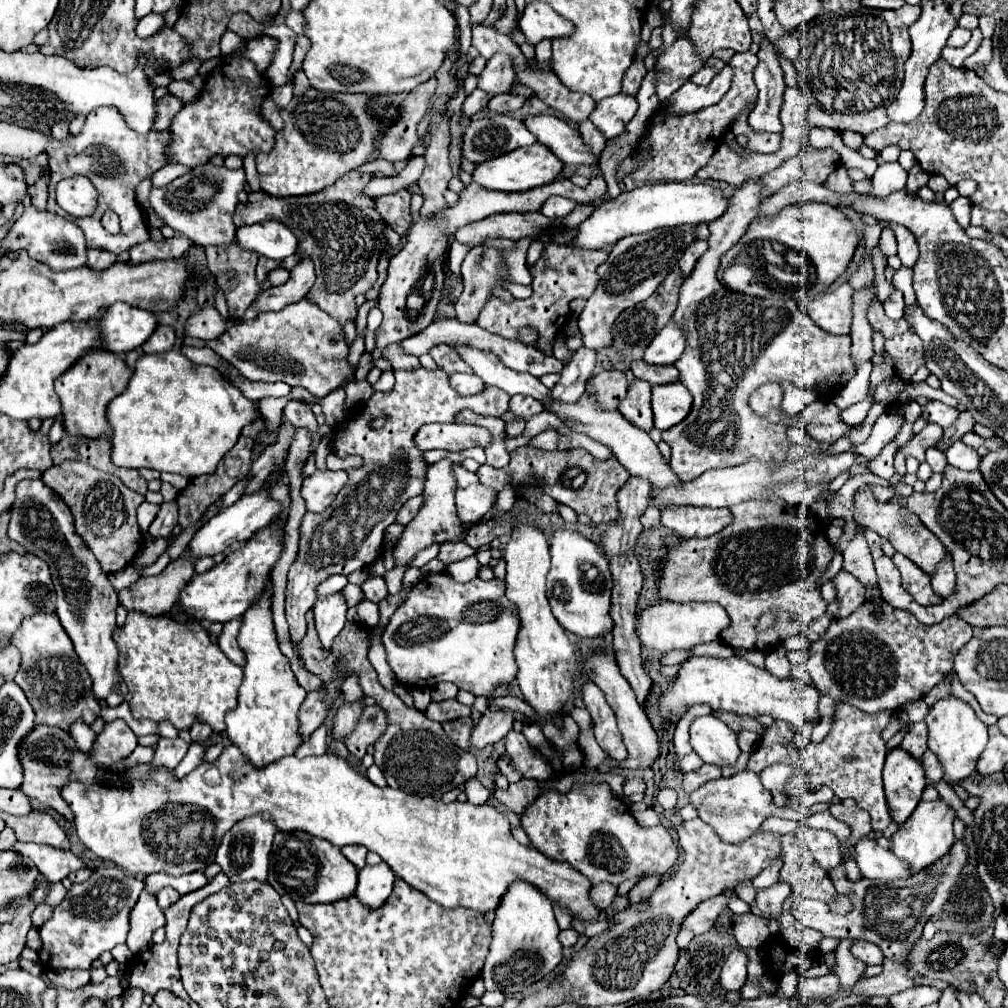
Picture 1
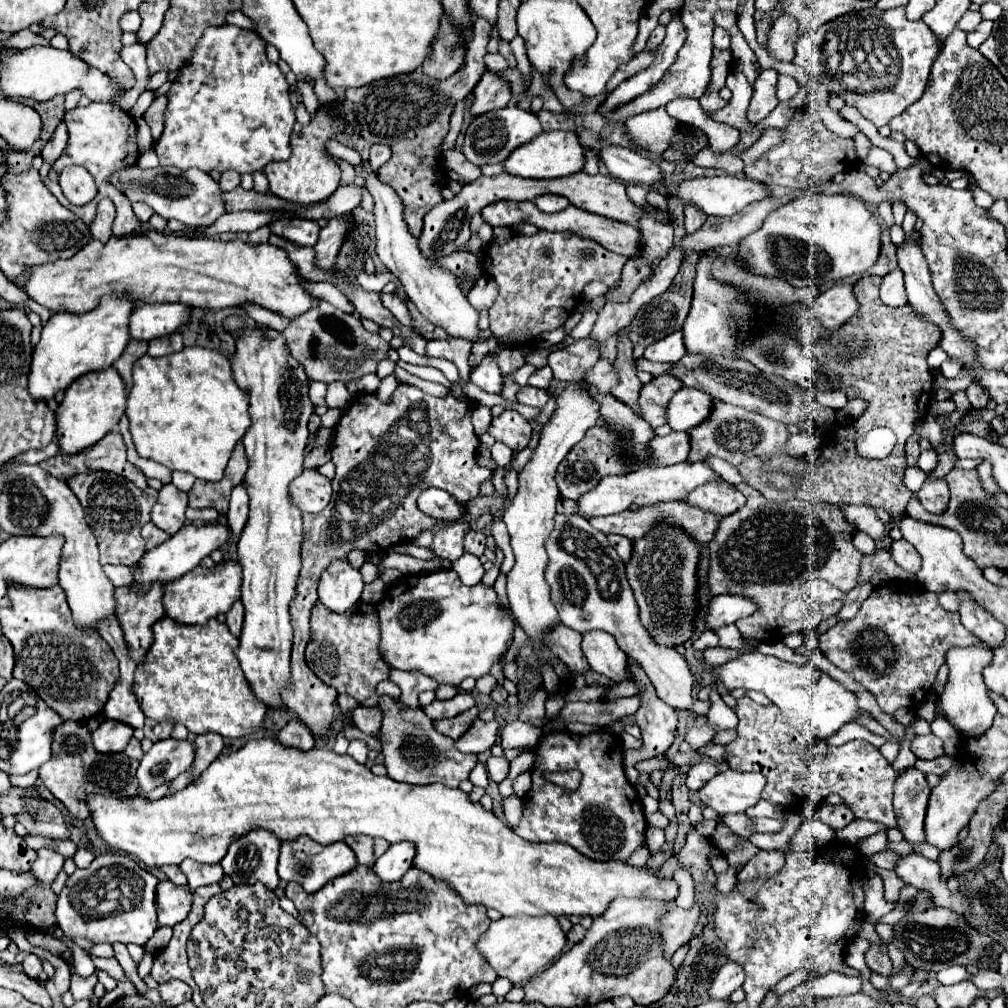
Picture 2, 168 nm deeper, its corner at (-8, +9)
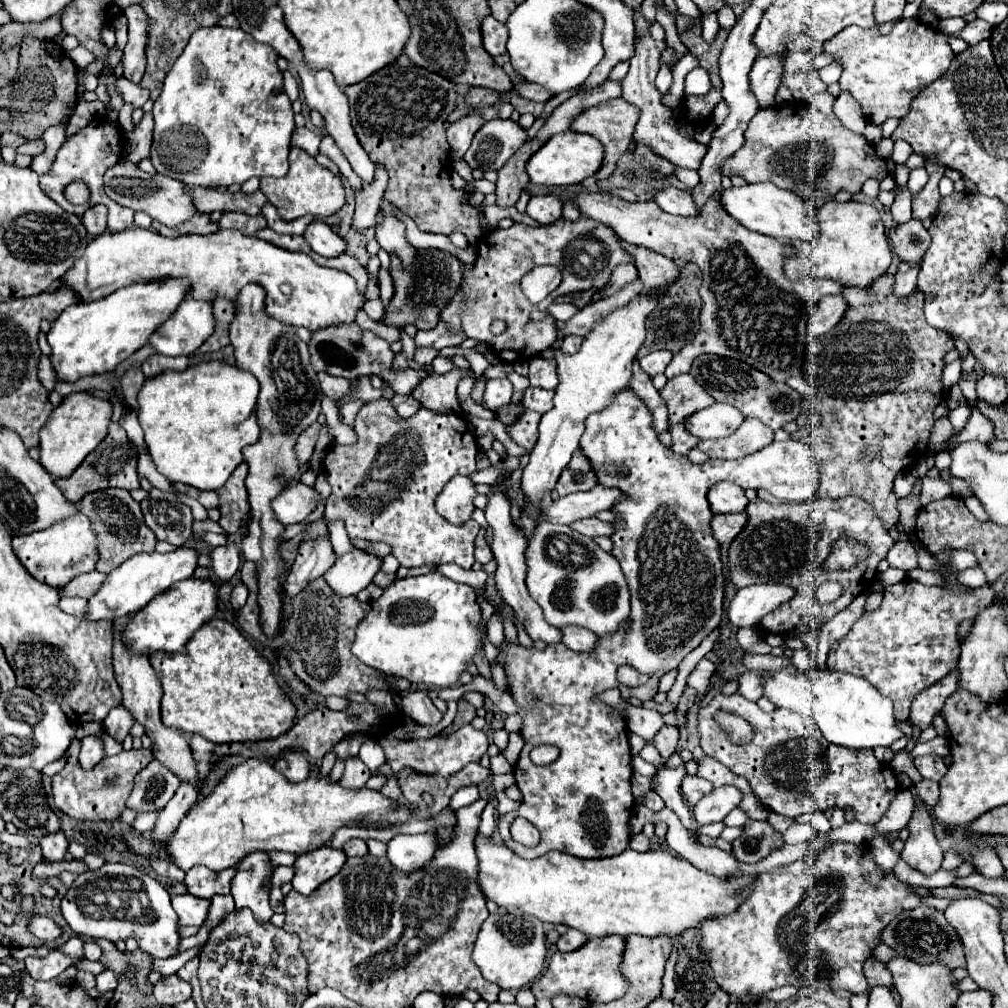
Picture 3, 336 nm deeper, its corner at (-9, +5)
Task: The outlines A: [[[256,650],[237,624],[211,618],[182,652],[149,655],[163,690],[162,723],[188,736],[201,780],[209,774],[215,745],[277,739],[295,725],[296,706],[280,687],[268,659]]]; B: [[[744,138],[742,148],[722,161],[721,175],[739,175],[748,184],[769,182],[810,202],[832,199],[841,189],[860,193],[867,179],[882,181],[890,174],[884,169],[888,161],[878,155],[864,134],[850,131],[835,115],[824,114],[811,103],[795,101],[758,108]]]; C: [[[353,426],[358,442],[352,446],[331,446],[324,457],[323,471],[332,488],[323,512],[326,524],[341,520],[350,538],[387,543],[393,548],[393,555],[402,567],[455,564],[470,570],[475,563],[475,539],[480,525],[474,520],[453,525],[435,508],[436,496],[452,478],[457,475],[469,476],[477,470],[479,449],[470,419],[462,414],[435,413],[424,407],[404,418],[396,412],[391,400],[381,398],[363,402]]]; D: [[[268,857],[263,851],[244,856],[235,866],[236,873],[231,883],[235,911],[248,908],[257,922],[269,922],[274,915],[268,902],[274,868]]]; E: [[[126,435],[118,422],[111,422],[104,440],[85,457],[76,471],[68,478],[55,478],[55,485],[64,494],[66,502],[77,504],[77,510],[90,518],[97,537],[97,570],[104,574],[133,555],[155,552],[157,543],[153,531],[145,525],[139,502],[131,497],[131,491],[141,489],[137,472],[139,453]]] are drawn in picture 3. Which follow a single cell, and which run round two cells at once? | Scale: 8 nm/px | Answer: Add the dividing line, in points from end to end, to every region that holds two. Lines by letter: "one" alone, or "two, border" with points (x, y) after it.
A: two, border (188, 736), (192, 733), (197, 733), (215, 744)
B: one
C: one
D: one
E: two, border (130, 492), (121, 487), (98, 489), (88, 492), (76, 503)

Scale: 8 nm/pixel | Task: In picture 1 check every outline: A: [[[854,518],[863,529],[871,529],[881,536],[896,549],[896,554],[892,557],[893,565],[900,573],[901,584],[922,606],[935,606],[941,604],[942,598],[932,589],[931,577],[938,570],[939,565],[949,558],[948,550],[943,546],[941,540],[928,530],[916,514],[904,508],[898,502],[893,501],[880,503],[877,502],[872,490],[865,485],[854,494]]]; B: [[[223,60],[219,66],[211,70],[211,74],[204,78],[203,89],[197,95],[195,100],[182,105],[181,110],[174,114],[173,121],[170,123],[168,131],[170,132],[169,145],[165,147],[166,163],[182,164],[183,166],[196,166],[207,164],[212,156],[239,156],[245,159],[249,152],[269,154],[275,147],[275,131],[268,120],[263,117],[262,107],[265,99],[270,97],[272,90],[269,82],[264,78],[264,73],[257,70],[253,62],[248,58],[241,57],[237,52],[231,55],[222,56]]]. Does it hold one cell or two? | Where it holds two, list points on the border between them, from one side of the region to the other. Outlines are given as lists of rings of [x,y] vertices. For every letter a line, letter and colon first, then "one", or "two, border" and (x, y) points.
A: two, border (896, 553), (900, 552), (908, 557), (930, 577)
B: one

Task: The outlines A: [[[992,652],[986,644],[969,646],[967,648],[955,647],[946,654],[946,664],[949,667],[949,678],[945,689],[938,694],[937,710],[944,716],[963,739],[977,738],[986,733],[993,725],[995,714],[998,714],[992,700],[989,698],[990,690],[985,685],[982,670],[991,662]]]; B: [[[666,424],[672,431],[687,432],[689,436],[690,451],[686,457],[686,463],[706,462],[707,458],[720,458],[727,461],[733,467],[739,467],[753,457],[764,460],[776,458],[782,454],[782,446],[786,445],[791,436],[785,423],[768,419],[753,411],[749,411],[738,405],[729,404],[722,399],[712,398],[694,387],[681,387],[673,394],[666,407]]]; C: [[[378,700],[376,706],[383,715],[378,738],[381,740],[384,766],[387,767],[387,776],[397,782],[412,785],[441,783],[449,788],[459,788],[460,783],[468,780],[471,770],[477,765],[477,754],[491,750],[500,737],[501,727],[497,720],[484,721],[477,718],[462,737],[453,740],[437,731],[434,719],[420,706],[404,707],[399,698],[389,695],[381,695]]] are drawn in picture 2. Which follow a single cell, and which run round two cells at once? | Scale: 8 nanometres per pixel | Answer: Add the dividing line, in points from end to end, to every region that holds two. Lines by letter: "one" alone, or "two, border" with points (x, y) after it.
A: one
B: two, border (712, 398), (711, 411), (707, 418), (686, 431)
C: two, border (455, 740), (454, 744), (459, 750), (476, 754)

